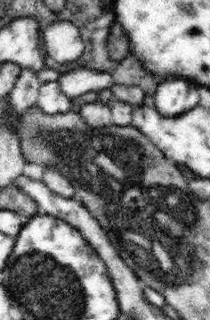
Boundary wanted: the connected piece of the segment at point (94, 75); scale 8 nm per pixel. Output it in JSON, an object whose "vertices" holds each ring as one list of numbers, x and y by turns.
{"vertices":[[77,67,69,72,61,74,57,82,61,91,74,100,81,94,95,90,97,92,104,88,110,88,111,84,111,70,109,71,95,71,83,67]]}

